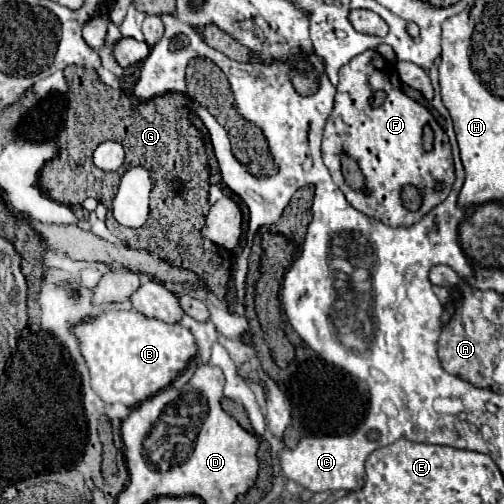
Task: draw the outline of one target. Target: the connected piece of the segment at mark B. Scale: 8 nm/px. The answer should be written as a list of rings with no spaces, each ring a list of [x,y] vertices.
[[[136,310],[104,312],[94,320],[74,326],[74,334],[80,340],[80,350],[88,362],[92,388],[108,404],[122,402],[134,408],[170,386],[170,382],[188,366],[188,360],[200,356],[198,342],[190,330],[180,324],[148,318]]]

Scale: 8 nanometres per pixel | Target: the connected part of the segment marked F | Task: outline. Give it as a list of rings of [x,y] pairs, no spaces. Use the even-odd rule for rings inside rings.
[[[376,50],[362,52],[352,58],[344,68],[340,68],[340,84],[334,100],[334,110],[326,122],[322,138],[322,158],[328,166],[334,182],[344,192],[346,200],[366,216],[386,222],[388,226],[412,226],[434,206],[446,200],[454,184],[454,164],[450,142],[446,132],[438,126],[434,116],[418,102],[408,98],[400,88],[400,78],[392,62],[384,60]],[[374,90],[386,92],[386,102],[378,108],[370,108],[368,98]],[[430,126],[434,130],[434,150],[426,152],[422,148],[422,128]],[[346,150],[358,162],[366,190],[354,190],[346,184],[340,170],[340,152]],[[442,180],[444,190],[434,192],[434,184]],[[404,184],[414,184],[422,194],[422,206],[410,212],[402,206],[400,188]]]

